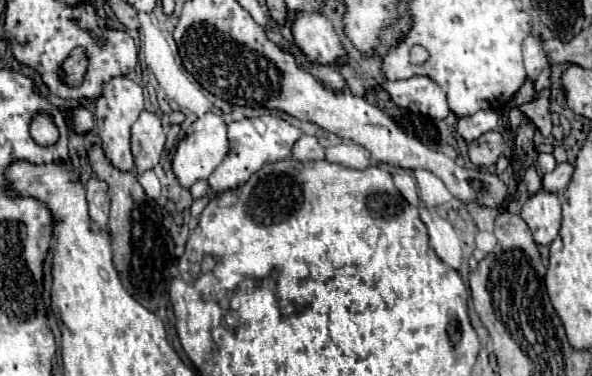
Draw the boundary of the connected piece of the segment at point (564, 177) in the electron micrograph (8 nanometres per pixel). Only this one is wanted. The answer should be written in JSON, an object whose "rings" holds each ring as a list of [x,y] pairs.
{"rings":[[[563,162],[563,164],[557,164],[557,168],[549,174],[543,176],[543,190],[545,192],[559,192],[563,188],[567,188],[569,180],[571,180],[571,174],[573,174],[573,166]]]}

